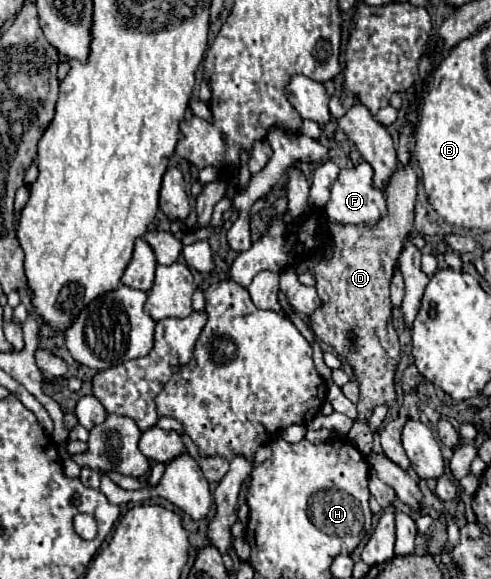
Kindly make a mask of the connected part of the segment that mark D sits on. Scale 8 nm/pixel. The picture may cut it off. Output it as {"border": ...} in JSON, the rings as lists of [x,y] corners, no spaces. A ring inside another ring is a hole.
{"border":[[[410,162],[406,166],[398,166],[398,172],[390,178],[390,184],[386,188],[386,202],[388,202],[388,214],[378,220],[376,226],[366,228],[366,226],[342,226],[342,224],[334,224],[328,226],[330,228],[330,236],[334,238],[334,254],[332,258],[322,258],[316,264],[298,264],[296,272],[312,272],[316,278],[316,292],[322,300],[320,308],[314,310],[310,314],[310,328],[314,330],[316,338],[322,340],[324,344],[332,346],[332,350],[336,354],[340,354],[344,358],[346,364],[350,364],[358,386],[360,386],[360,400],[358,400],[358,420],[354,420],[348,438],[350,442],[360,450],[360,454],[368,456],[372,452],[374,446],[374,436],[368,428],[368,418],[372,416],[374,408],[384,404],[384,406],[394,406],[396,404],[396,388],[394,388],[394,374],[396,374],[396,366],[400,362],[400,344],[398,344],[398,336],[396,330],[392,326],[392,302],[390,302],[390,280],[392,274],[396,270],[398,264],[398,256],[404,248],[404,242],[408,238],[410,228],[414,226],[414,200],[416,200],[416,164]],[[348,334],[354,334],[354,338],[350,338]]]}

